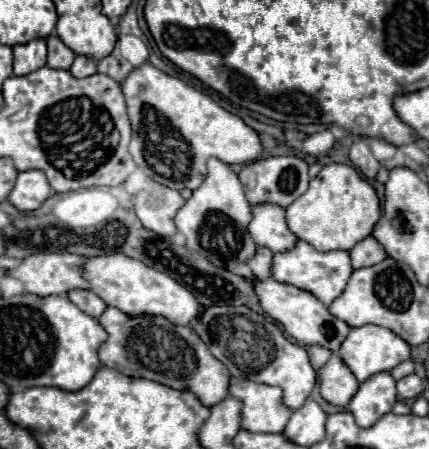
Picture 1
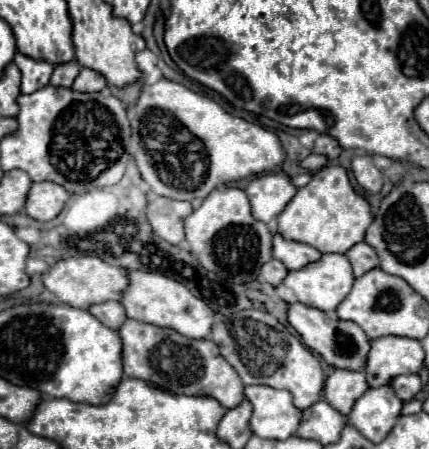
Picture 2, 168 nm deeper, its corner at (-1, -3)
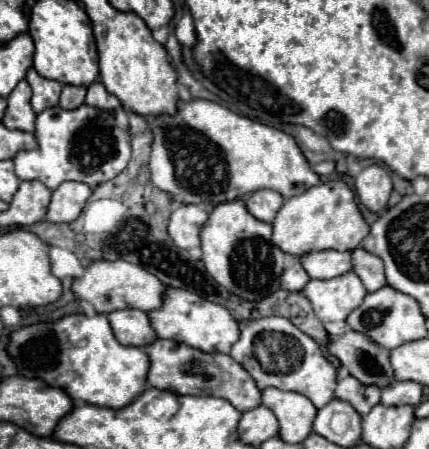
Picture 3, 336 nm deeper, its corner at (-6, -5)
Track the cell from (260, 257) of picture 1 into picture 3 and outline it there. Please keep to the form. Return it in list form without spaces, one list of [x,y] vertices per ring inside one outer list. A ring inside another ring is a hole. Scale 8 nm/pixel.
[[[294,264],[294,266],[290,266],[290,268],[286,268],[286,270],[282,272],[280,286],[282,286],[284,290],[298,292],[298,290],[302,290],[302,286],[306,286],[308,280],[310,280],[310,278],[308,278],[308,274],[302,270],[302,266]]]

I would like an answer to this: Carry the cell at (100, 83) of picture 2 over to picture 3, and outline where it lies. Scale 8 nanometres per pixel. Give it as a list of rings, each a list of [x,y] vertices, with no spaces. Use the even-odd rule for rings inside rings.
[[[98,80],[88,86],[86,104],[98,106],[98,108],[102,108],[102,110],[114,110],[116,106],[120,106],[118,98],[114,98],[114,94],[110,94],[110,92],[102,86],[102,82],[98,82]]]

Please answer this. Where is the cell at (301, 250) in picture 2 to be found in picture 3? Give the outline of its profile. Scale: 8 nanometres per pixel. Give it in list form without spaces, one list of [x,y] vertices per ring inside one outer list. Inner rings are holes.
[[[322,250],[322,252],[308,252],[296,258],[302,268],[308,272],[310,278],[334,278],[338,274],[346,274],[352,270],[350,252],[336,252],[336,250]]]

